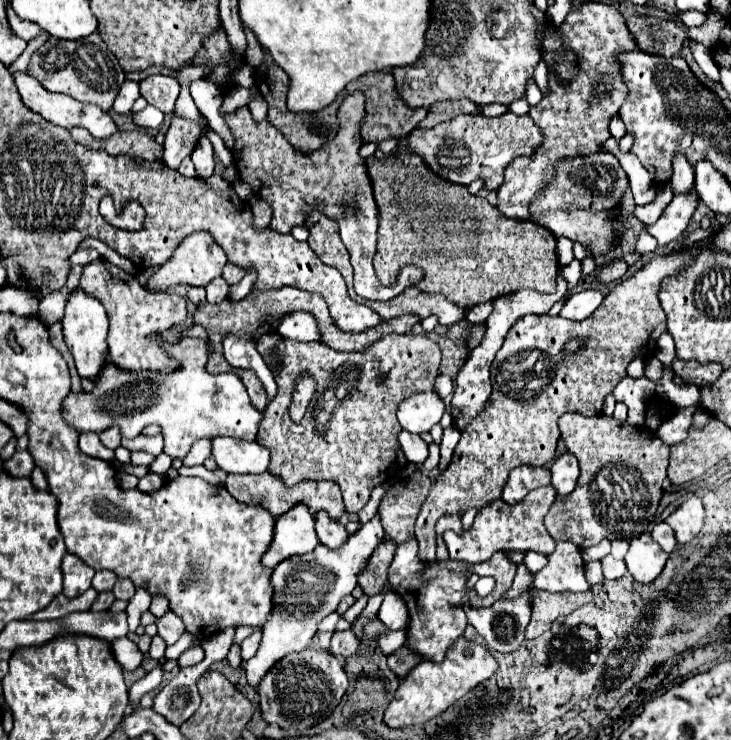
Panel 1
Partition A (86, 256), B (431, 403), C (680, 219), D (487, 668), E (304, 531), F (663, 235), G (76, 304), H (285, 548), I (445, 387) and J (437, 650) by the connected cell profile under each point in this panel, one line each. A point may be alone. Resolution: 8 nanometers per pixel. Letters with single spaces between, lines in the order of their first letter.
A
B
C F
D
E H
G
I
J

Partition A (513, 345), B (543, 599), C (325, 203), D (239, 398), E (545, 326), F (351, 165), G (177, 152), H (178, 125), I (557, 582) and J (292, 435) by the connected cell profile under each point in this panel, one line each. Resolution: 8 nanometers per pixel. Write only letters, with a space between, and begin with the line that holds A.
A E
B
C F
D
G H
I
J

